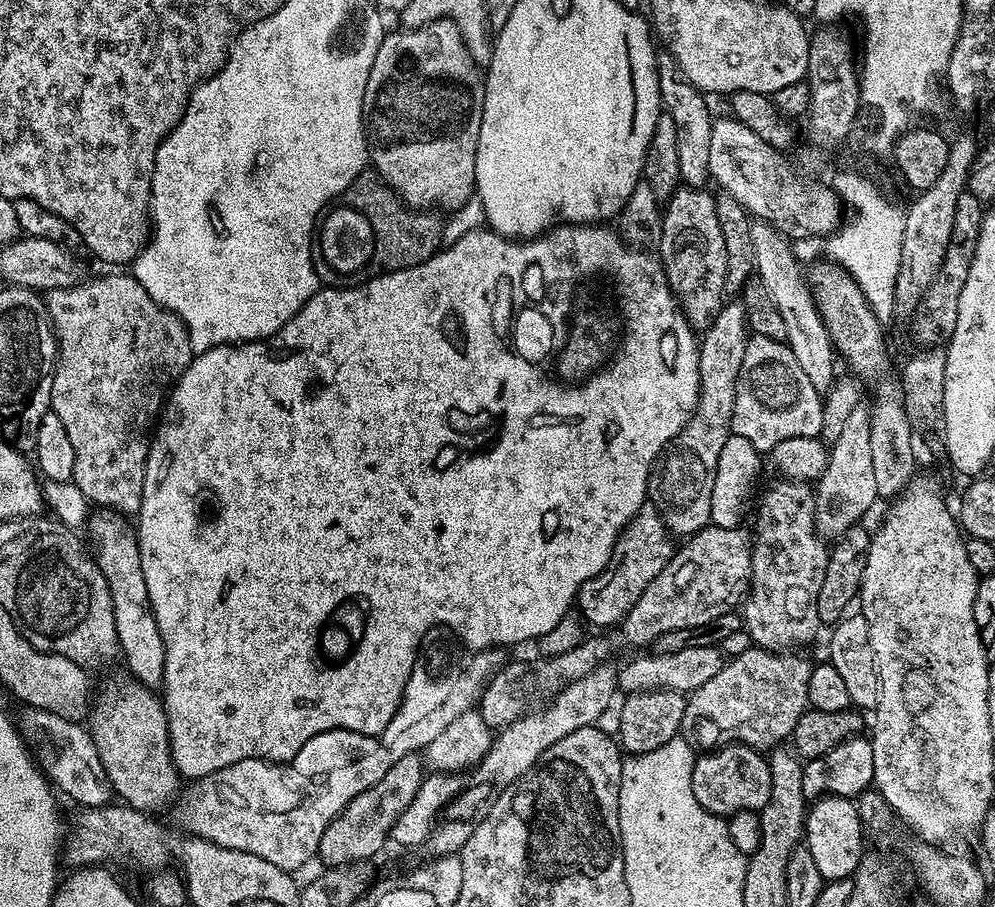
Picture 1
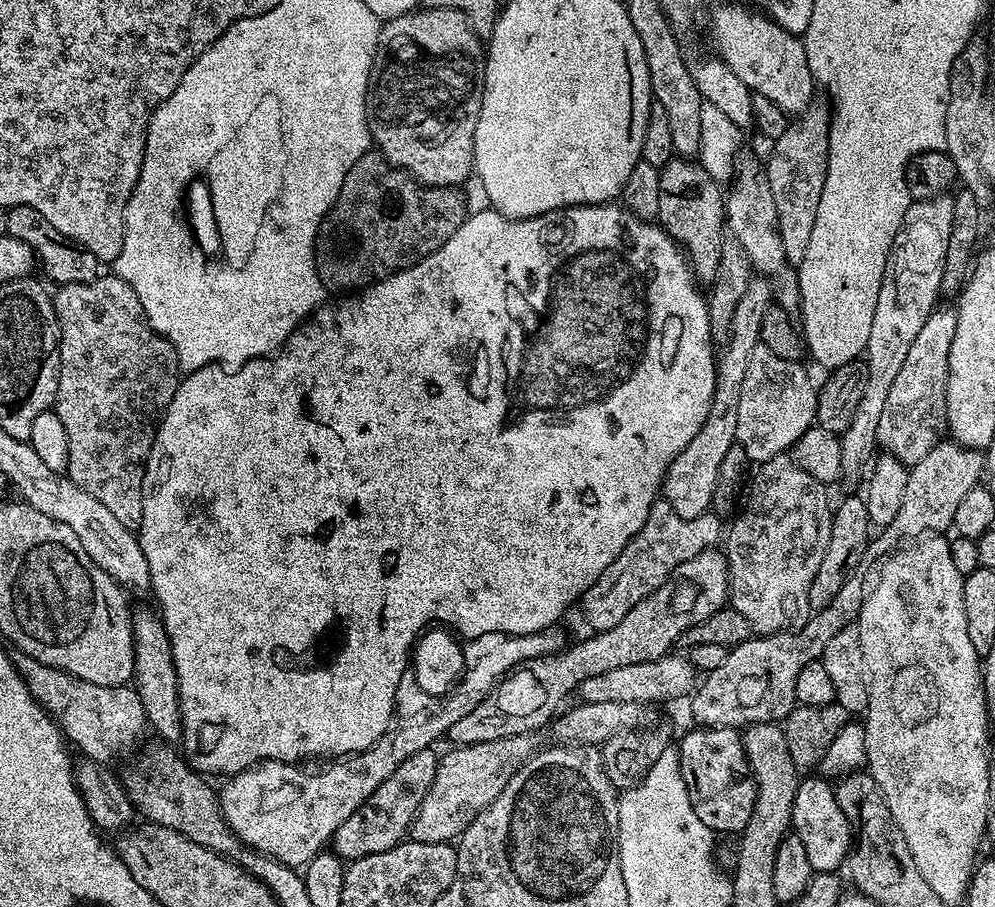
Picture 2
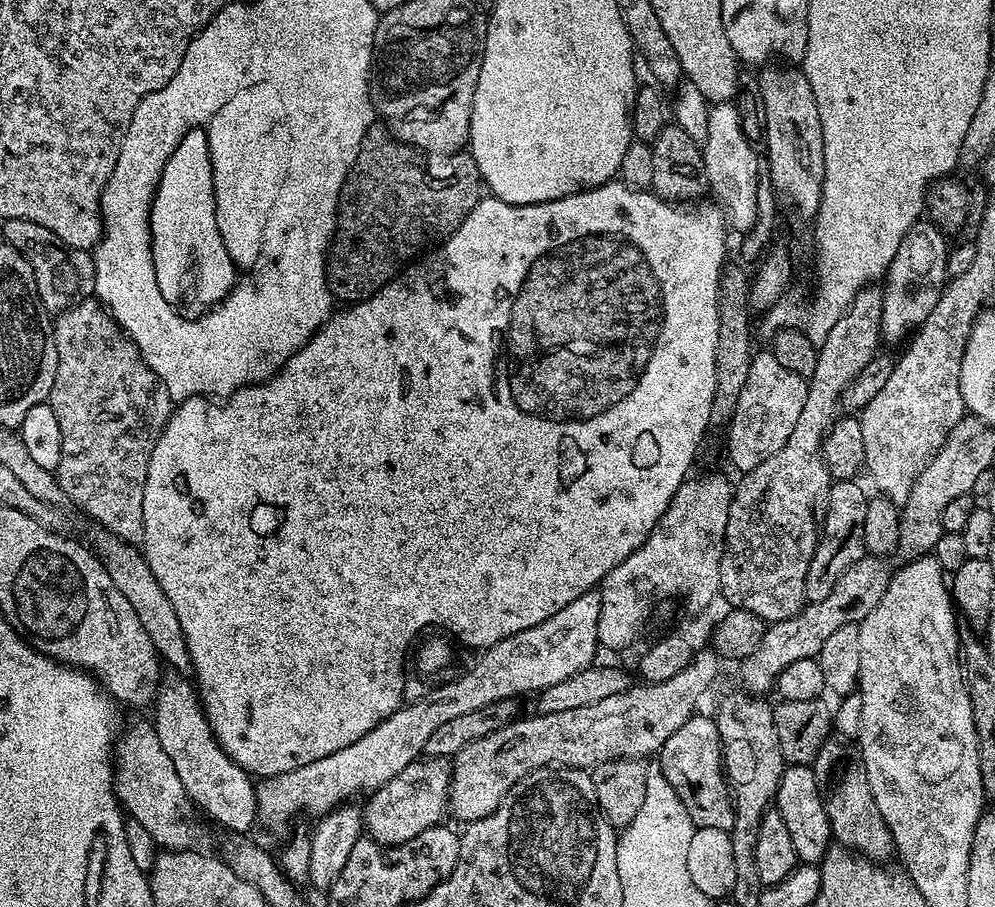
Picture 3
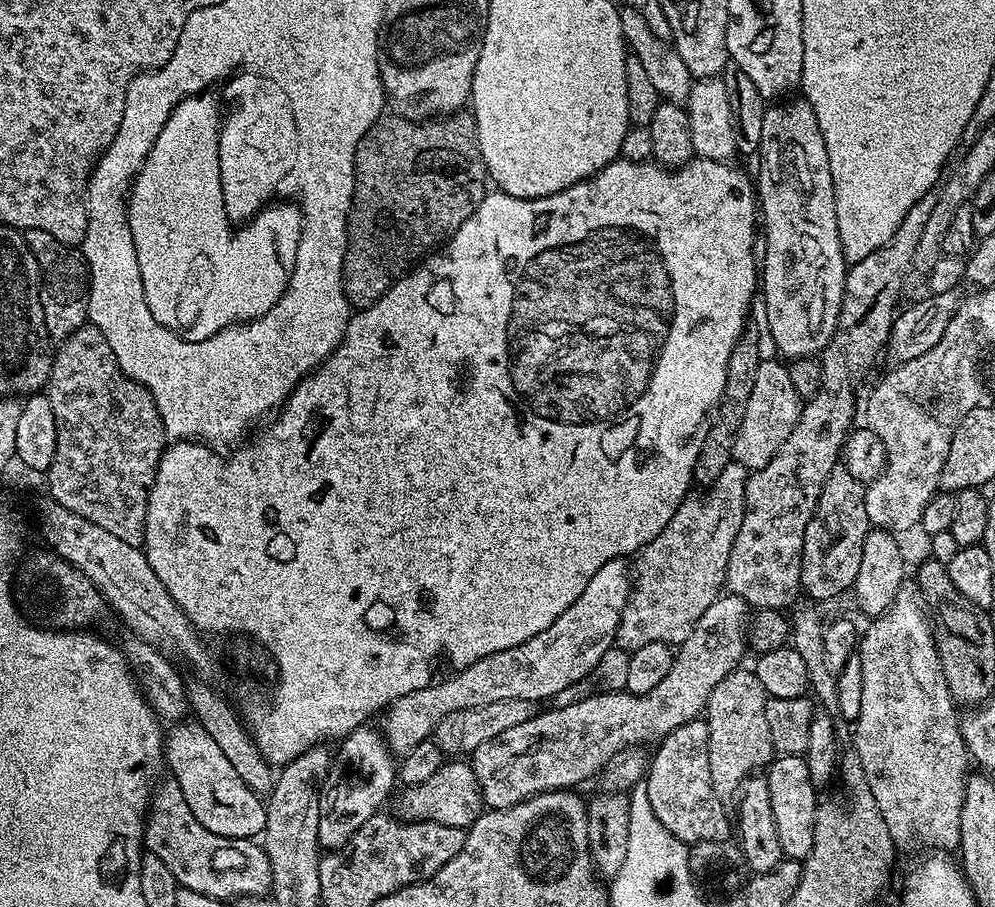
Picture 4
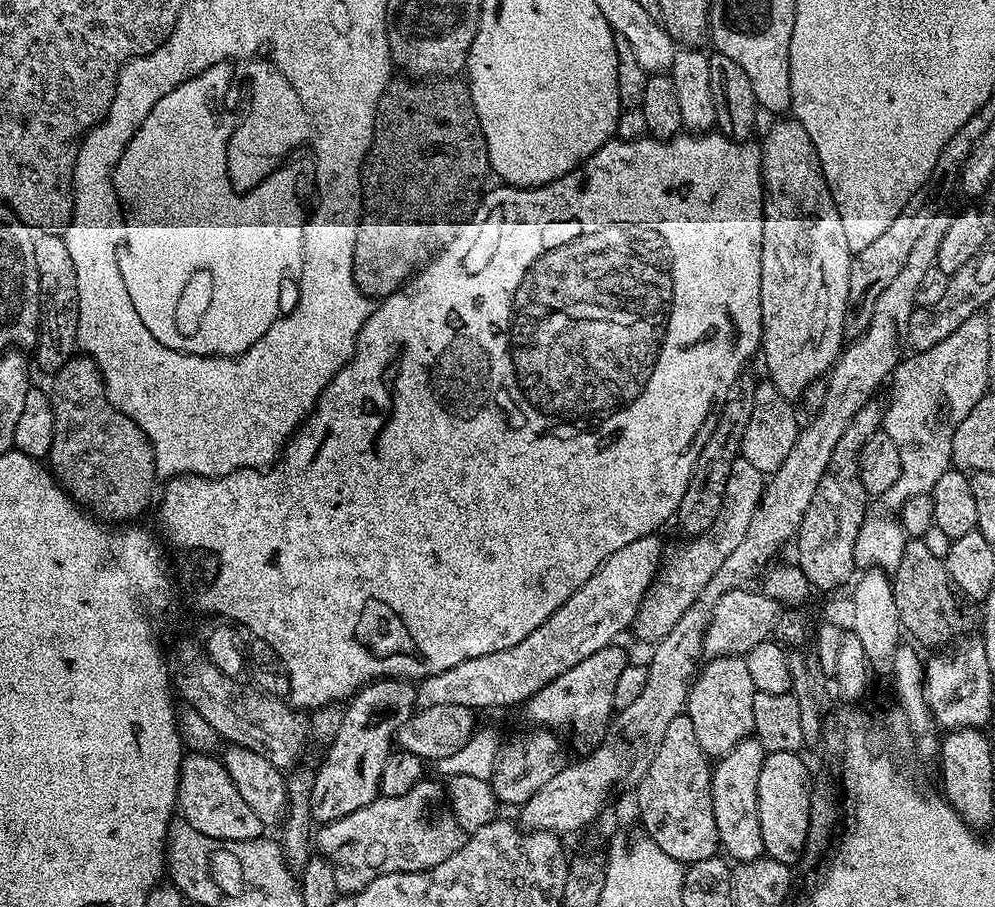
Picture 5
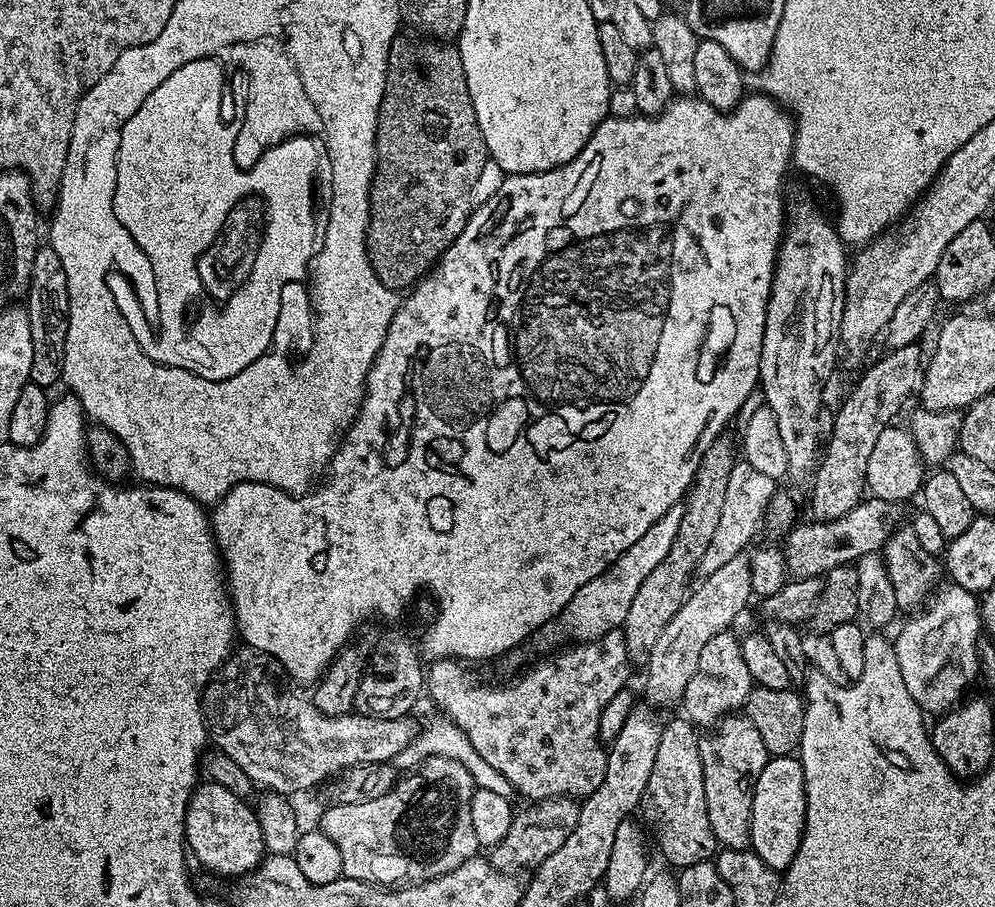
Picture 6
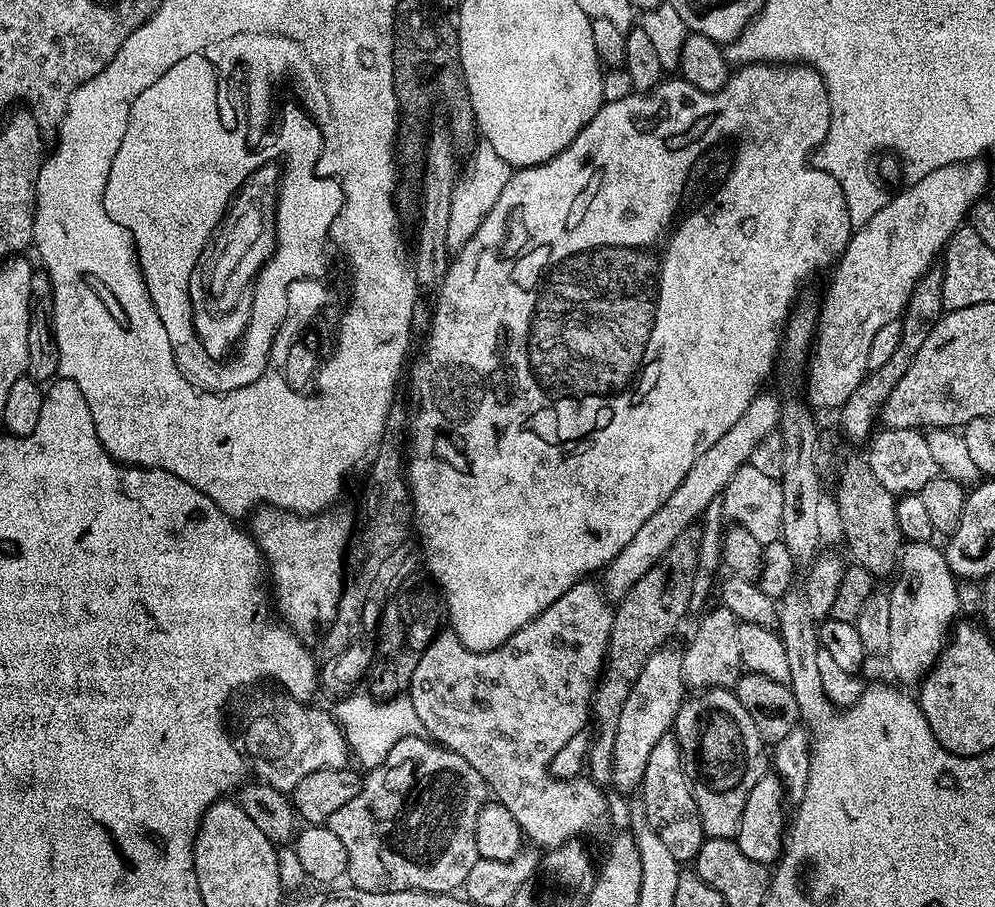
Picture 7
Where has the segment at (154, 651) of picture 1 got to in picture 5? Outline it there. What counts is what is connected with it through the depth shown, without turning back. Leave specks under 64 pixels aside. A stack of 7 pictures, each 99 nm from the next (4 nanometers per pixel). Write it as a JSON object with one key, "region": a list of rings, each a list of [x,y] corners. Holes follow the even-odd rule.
{"region":[[[188,752],[180,761],[180,775],[176,785],[178,812],[183,823],[189,824],[204,834],[206,838],[215,840],[247,840],[248,827],[254,824],[250,806],[242,802],[242,794],[238,794],[238,786],[230,778],[224,768],[223,759],[202,752]]]}

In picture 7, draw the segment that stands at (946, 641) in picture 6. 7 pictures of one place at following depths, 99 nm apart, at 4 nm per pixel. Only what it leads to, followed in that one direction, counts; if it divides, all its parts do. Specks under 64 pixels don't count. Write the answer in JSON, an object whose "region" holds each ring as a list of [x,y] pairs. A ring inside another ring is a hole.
{"region":[[[932,542],[905,543],[894,572],[896,581],[892,589],[886,592],[890,602],[890,650],[886,653],[886,661],[889,670],[901,680],[901,685],[915,685],[928,675],[932,665],[940,659],[940,653],[944,650],[960,612],[957,579],[943,551],[934,545]]]}

